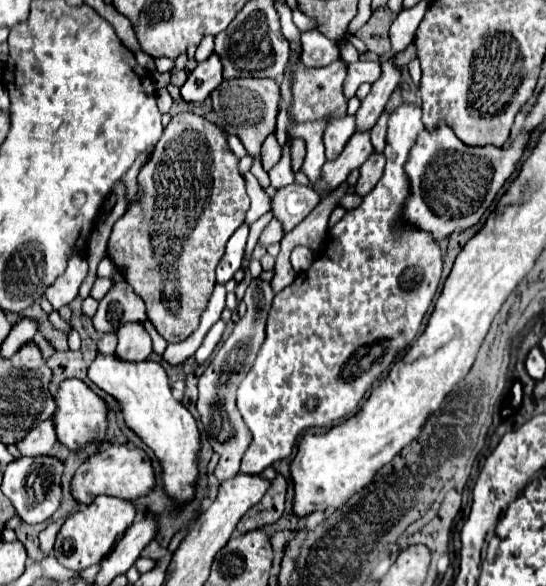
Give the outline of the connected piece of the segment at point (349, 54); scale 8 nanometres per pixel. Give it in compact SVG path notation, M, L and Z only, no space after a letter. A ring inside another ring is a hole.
M341 42L341 58L345 60L345 62L357 62L359 60L359 52L357 52L357 48L351 44L351 42Z

